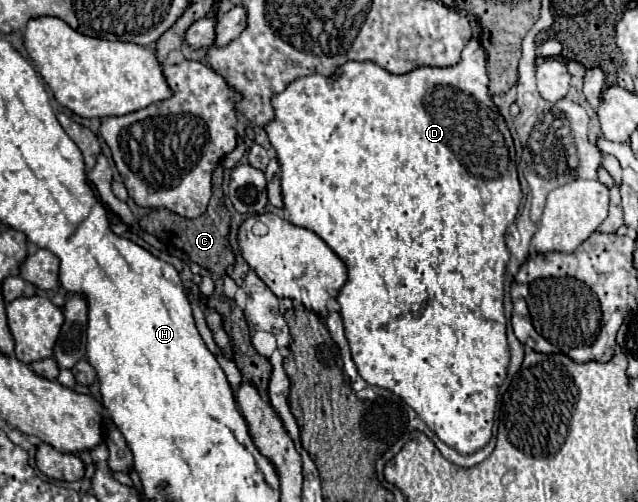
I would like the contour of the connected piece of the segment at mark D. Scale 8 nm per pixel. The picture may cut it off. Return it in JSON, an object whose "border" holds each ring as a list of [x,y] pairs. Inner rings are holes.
{"border":[[[470,40],[458,64],[450,68],[424,66],[402,76],[390,74],[374,62],[346,62],[332,78],[312,74],[294,80],[282,94],[276,94],[272,98],[272,106],[276,112],[276,120],[266,126],[266,132],[272,146],[276,148],[282,168],[280,180],[284,210],[288,210],[292,224],[316,232],[346,264],[348,270],[348,280],[338,292],[336,302],[340,304],[344,332],[358,374],[368,384],[380,386],[400,396],[426,422],[426,426],[456,452],[472,454],[484,448],[492,436],[498,388],[504,382],[510,364],[504,316],[504,274],[510,252],[506,248],[504,234],[508,224],[514,222],[522,200],[522,190],[514,164],[514,144],[504,118],[500,116],[488,94],[484,48],[480,48],[478,40]]]}

